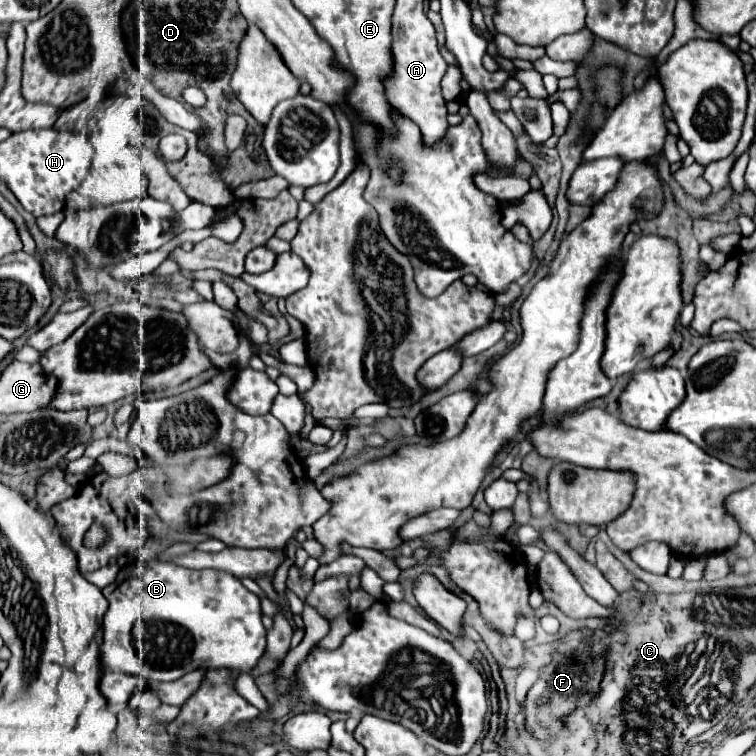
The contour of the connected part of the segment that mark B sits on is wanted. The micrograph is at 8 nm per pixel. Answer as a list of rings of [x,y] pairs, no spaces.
[[[133,561],[125,565],[115,583],[103,589],[109,609],[103,619],[101,665],[105,671],[123,671],[143,677],[149,683],[175,681],[195,669],[227,667],[251,673],[265,653],[267,631],[261,623],[261,601],[243,583],[219,569],[185,569],[163,561]]]

